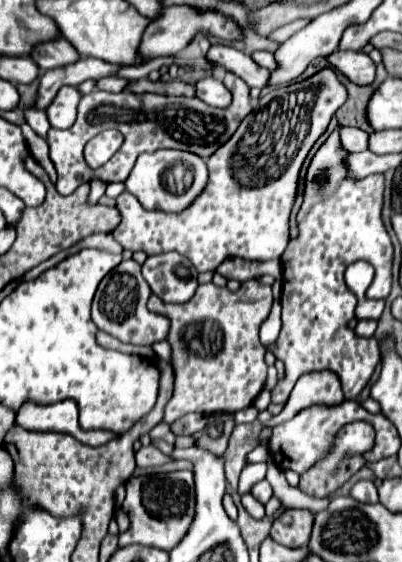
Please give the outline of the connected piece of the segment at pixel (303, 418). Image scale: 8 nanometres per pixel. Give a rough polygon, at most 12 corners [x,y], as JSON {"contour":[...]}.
{"contour":[[356,400],[304,408],[274,426],[270,454],[302,474],[344,424],[382,426]]}

